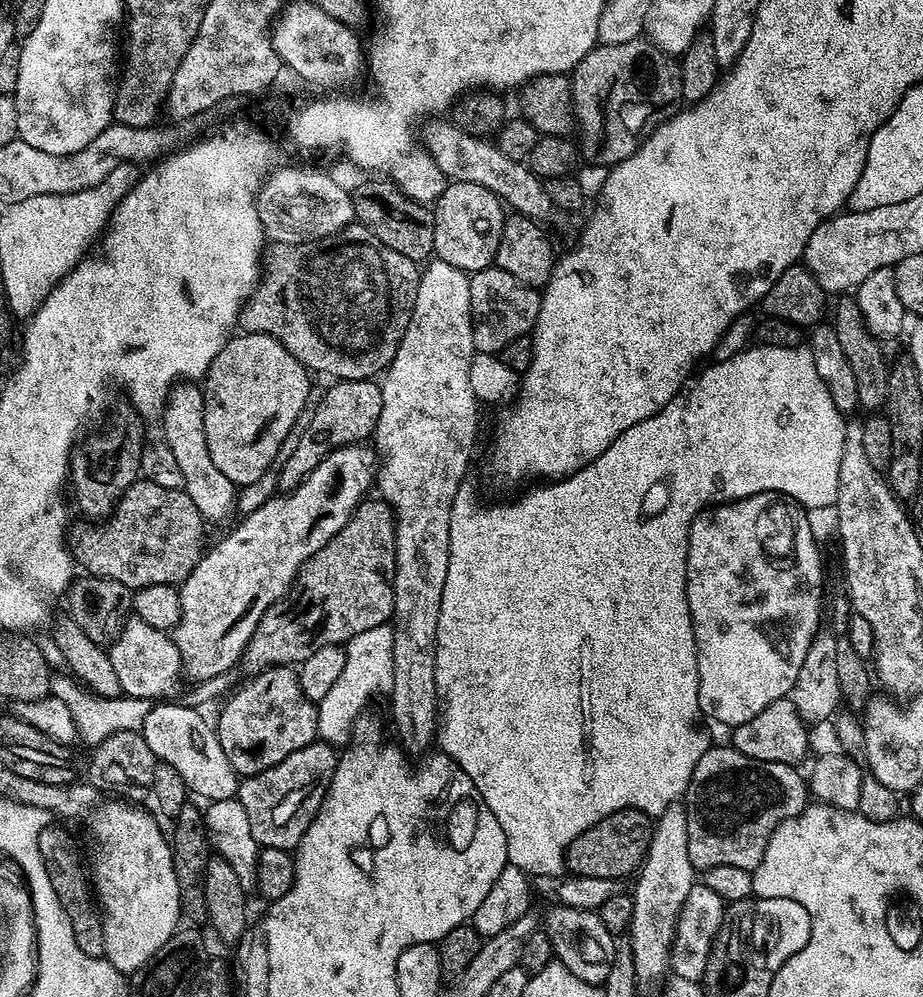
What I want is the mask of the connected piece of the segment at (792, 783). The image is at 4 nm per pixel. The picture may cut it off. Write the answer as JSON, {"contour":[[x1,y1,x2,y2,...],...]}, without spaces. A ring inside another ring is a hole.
{"contour":[[709,746,706,754,698,758,698,766,694,766,694,774,688,783,686,799,683,801,684,813,686,814,686,834,688,835,688,853,693,868,697,870,707,870,717,868,718,866,734,866,738,870,752,872,761,862,762,854,766,854,766,846,778,830,782,822,794,818,803,808,807,808,810,803,810,788,802,777,796,773,797,769,790,764,779,764,774,774,782,782,782,804,774,804,768,808,756,822,730,822,730,816,720,818,716,816,716,802,714,802,714,788,702,786,704,780,742,766,746,754,742,754,736,748,725,746,725,748,716,748]]}

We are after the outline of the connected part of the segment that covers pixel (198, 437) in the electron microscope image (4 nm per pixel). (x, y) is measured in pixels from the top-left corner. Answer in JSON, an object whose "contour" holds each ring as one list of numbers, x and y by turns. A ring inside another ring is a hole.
{"contour":[[192,382,173,387,172,391,168,393,168,403,164,405,162,423,164,423,163,443,167,444,168,449,174,453,174,458,182,470,184,492,190,498,190,502,194,502,194,506,198,506,200,515,204,517,205,521,212,522,212,520,226,519,232,511,235,513,238,508,237,485,232,484,230,478,226,478,226,474,222,474,222,470,218,470,218,466,214,466,214,458,210,458,210,446,206,446,203,391]]}

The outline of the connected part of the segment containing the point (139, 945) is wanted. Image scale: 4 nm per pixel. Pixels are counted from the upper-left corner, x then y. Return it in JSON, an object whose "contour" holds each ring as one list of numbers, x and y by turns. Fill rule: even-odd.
{"contour":[[112,804,103,808,91,817,96,853,92,860,90,856,90,884,102,917,102,956,115,966,117,972,131,974,150,962,150,958,154,958,154,954,158,954,158,950,162,950,162,946,166,946,166,942,170,942,172,935,181,927,180,879,174,870,169,837,160,829,161,821,152,812,153,817,146,809,135,808,132,804]]}

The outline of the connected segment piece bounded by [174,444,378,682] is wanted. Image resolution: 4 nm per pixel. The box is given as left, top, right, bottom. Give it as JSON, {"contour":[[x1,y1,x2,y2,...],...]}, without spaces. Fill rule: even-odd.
{"contour":[[350,444,331,452,294,491,273,495,258,510,247,513,225,540,218,541,213,548,211,545,201,556,191,575,178,588,184,613,176,624,174,636,180,645,182,672,187,679,189,676,190,681,197,682,235,669,266,610,288,595,305,562,340,535,378,476,377,453,364,447,368,446]]}

